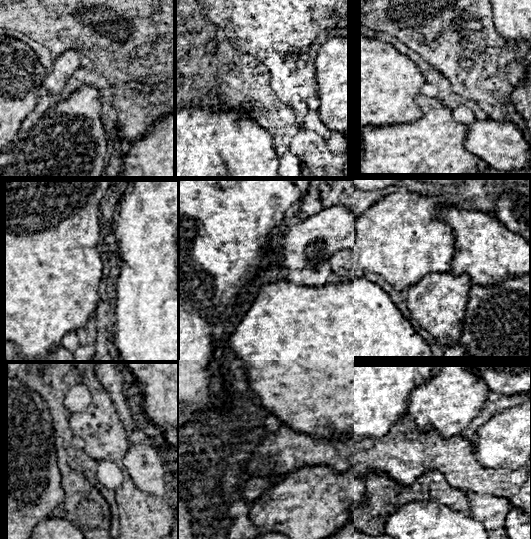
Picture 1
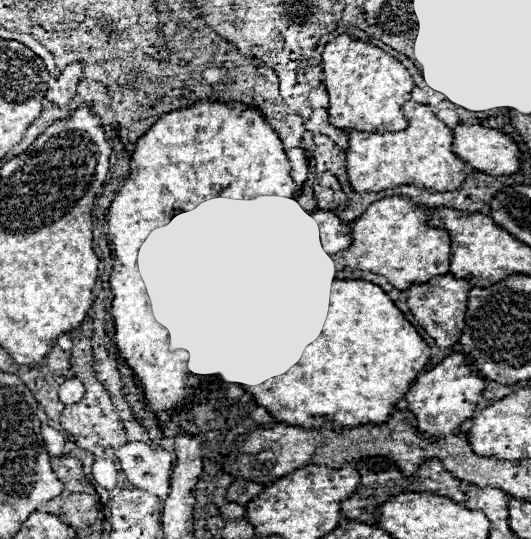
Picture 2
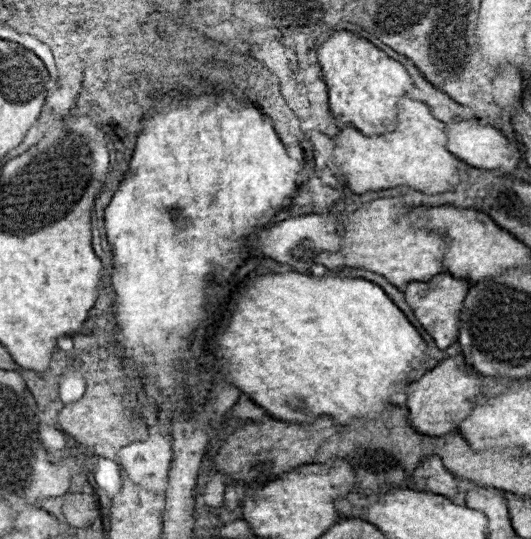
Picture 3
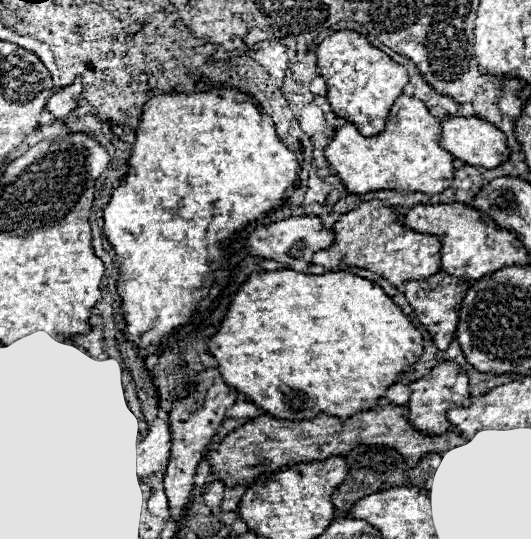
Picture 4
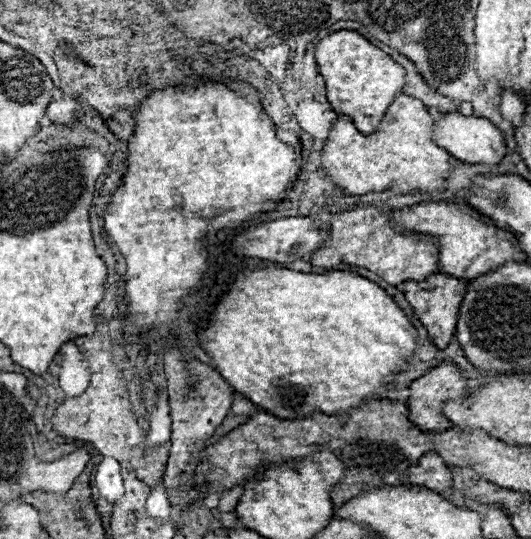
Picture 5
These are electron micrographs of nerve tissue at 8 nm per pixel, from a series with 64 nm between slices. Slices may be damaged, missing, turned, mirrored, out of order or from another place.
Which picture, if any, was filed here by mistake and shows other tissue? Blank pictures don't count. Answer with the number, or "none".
none

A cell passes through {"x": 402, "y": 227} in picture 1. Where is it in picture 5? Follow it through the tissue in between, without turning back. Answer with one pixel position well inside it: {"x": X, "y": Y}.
{"x": 365, "y": 237}

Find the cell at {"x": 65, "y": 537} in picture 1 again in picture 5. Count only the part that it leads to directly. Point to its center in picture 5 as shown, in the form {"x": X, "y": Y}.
{"x": 19, "y": 529}

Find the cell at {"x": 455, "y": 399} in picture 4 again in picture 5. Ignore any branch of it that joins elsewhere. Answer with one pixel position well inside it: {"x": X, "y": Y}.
{"x": 427, "y": 394}

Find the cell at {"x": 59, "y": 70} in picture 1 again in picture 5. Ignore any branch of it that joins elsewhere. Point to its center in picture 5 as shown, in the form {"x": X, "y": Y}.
{"x": 62, "y": 113}

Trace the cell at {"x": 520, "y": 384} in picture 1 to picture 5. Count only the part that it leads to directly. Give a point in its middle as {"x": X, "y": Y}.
{"x": 511, "y": 315}

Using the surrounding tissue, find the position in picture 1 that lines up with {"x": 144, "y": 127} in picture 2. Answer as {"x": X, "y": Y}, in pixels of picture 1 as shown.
{"x": 139, "y": 123}

